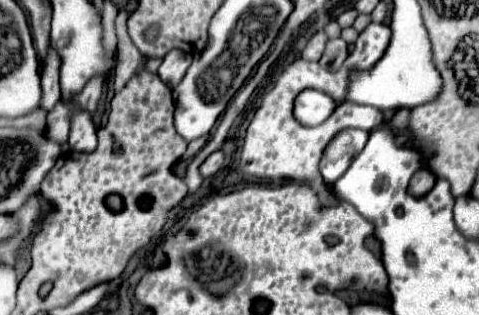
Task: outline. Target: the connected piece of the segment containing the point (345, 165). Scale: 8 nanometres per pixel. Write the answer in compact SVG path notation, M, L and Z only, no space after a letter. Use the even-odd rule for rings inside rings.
M343 129L337 139L327 145L323 159L319 163L319 171L327 185L333 185L351 165L355 155L365 147L369 133L361 129ZM345 135L351 135L351 141L347 141Z

